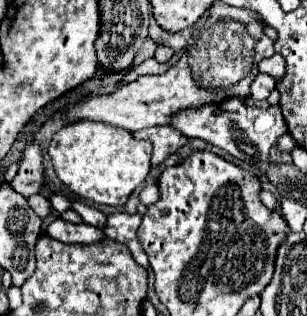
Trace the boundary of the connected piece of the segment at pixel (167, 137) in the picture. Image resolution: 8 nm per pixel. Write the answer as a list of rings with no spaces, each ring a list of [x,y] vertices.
[[[156,125],[156,127],[148,127],[142,131],[132,133],[136,139],[148,139],[154,145],[152,151],[152,165],[160,165],[170,153],[174,153],[176,149],[180,149],[182,145],[188,143],[188,139],[178,133],[176,129],[170,129],[168,125]]]

